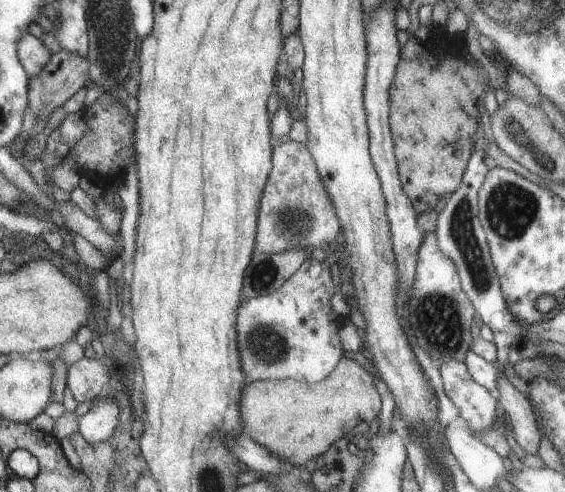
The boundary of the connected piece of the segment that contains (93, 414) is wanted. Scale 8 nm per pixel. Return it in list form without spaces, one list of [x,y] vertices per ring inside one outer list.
[[[107,393],[92,403],[83,416],[78,417],[78,432],[89,445],[107,440],[118,424],[118,413],[116,400]]]

